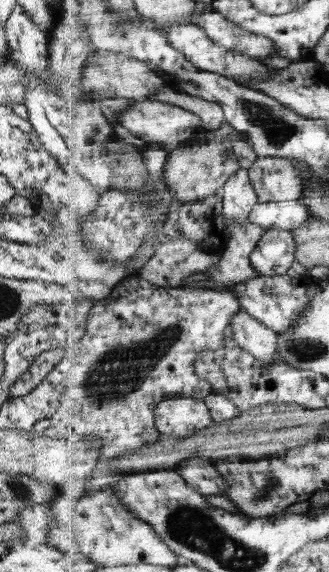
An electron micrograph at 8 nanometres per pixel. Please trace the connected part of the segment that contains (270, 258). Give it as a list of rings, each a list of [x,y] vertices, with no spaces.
[[[269,229],[257,242],[250,260],[260,276],[286,275],[295,262],[297,245],[292,231]]]

